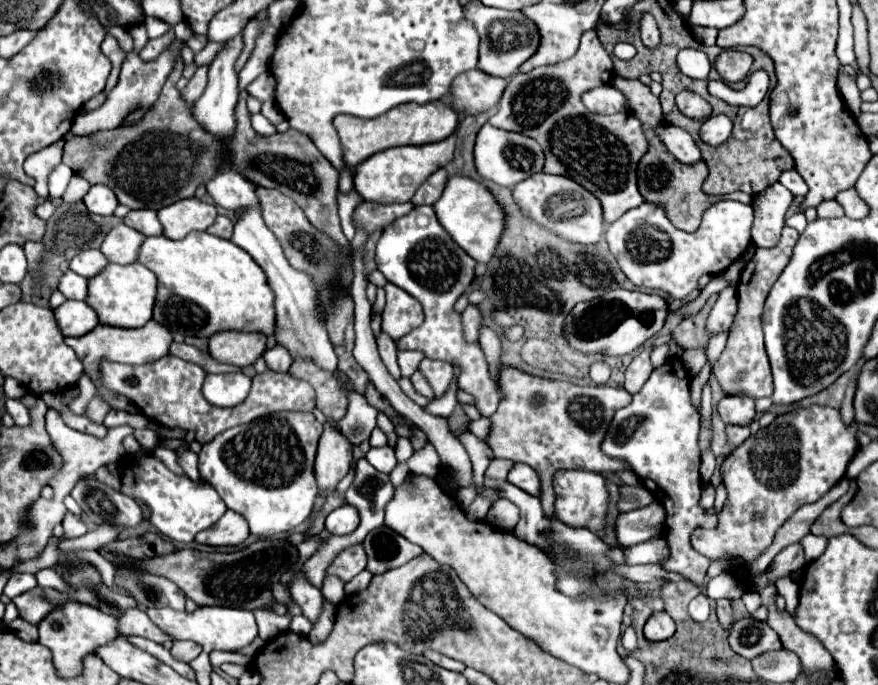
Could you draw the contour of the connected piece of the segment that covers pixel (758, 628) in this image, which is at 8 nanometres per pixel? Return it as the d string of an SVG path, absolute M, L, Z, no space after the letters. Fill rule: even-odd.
M751 616L741 618L733 624L733 630L729 634L729 644L731 644L733 652L737 652L739 656L743 656L747 660L751 660L763 652L783 648L777 632L767 622L755 620Z

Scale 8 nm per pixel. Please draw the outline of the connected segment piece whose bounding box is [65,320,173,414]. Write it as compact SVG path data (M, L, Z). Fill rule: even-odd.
M149 320L141 328L115 328L115 326L101 326L99 324L97 328L93 328L85 336L65 338L65 344L75 350L77 358L81 360L85 374L91 378L99 398L103 398L115 410L129 410L129 412L137 414L139 408L135 408L135 404L131 400L127 400L123 394L117 394L117 392L105 388L105 384L101 380L101 362L109 360L109 362L119 362L119 364L147 364L147 362L153 362L153 360L165 356L169 352L171 340L173 340L173 336L165 326L157 324L155 320Z

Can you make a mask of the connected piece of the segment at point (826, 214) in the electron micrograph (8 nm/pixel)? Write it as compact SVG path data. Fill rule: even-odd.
M825 200L817 206L817 216L819 218L837 218L837 216L843 216L843 208L837 200Z

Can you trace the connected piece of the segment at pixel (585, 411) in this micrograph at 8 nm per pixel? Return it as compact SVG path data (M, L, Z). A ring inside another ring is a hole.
M501 364L499 368L501 402L497 412L489 418L493 422L487 438L495 458L525 462L539 474L539 500L547 516L553 516L553 472L561 468L597 468L597 472L615 472L627 468L611 460L599 448L609 420L615 410L631 404L631 394L623 388L611 386L575 386L565 380L547 380L531 376L515 366Z

